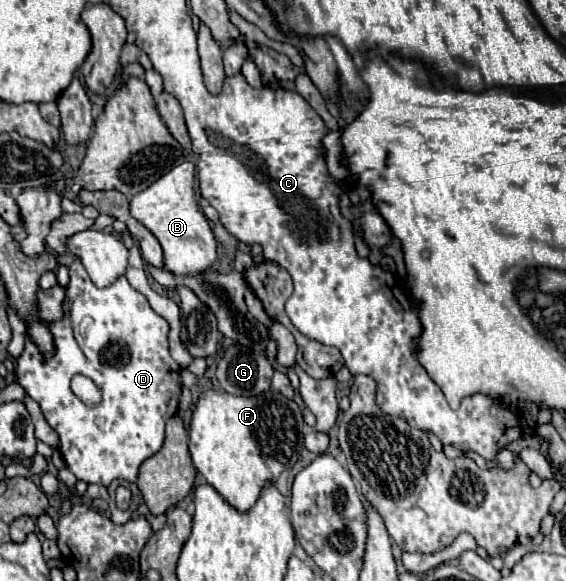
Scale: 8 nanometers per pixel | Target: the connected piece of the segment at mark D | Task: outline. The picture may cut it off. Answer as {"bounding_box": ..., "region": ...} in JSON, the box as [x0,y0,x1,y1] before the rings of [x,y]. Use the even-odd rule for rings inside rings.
{"bounding_box":[17,260,181,486],"region":[[[79,260],[69,266],[71,282],[67,286],[67,306],[73,326],[61,326],[61,322],[47,324],[53,330],[53,338],[57,342],[57,354],[49,358],[49,362],[41,362],[41,354],[37,354],[37,346],[33,342],[25,342],[25,352],[17,358],[17,376],[19,384],[25,392],[41,406],[47,424],[59,434],[61,438],[61,454],[67,462],[67,468],[87,484],[103,484],[109,486],[113,480],[121,478],[127,482],[137,480],[137,470],[143,460],[153,456],[165,440],[165,422],[171,406],[173,416],[177,412],[181,384],[179,384],[179,366],[169,354],[167,336],[169,336],[169,322],[159,316],[147,302],[147,298],[131,288],[125,276],[117,278],[107,288],[97,288],[87,270]],[[75,374],[89,376],[95,386],[101,390],[101,402],[97,406],[85,406],[73,392],[71,392],[71,378]]]}

